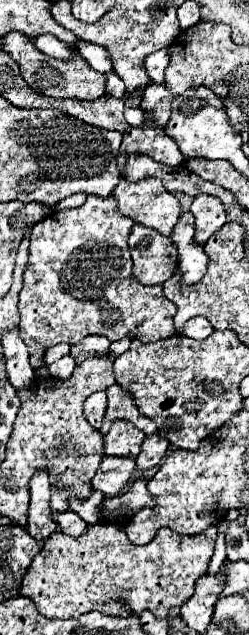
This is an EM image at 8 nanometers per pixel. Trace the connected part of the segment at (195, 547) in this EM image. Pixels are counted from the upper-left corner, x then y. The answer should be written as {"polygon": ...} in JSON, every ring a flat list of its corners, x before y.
{"polygon":[[99,522,89,526,87,532,77,538,63,532,53,532,43,542,41,552,33,558,21,584,21,596,31,598,37,610,47,618,75,618,91,610,107,616,139,616,143,610,151,610,155,618,165,618,171,608,185,604,185,600,193,596,197,578,207,572,215,540,217,526,207,528,207,532,197,536,183,536,175,530,161,528,145,546,131,544,125,530,117,524]]}

